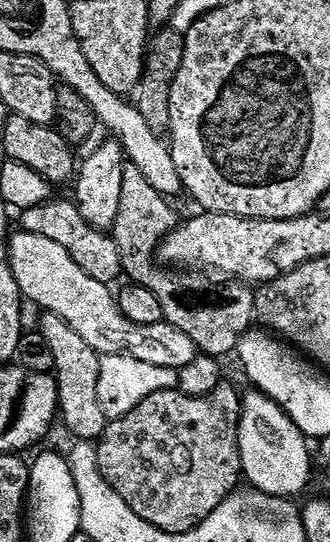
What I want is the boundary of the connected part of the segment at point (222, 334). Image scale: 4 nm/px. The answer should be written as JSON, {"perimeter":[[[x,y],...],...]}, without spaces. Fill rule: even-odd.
{"perimeter":[[[127,163],[124,183],[120,187],[120,214],[116,214],[112,235],[120,250],[125,279],[152,290],[152,294],[160,298],[165,323],[176,326],[176,330],[184,330],[184,334],[196,342],[199,353],[215,358],[223,358],[229,352],[231,355],[237,349],[242,335],[251,331],[255,323],[255,289],[241,282],[222,282],[226,284],[211,292],[190,292],[194,288],[194,280],[186,273],[189,271],[163,266],[156,259],[158,245],[170,233],[171,228],[178,227],[180,223],[180,216],[174,213],[174,208],[170,205],[173,203],[152,190],[144,174],[140,174],[140,170],[136,170],[132,163]]]}

